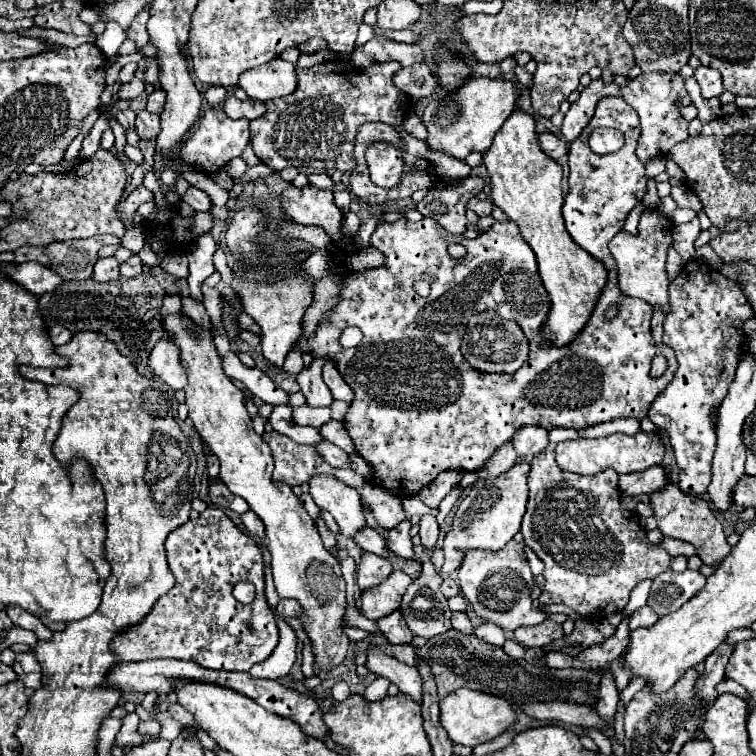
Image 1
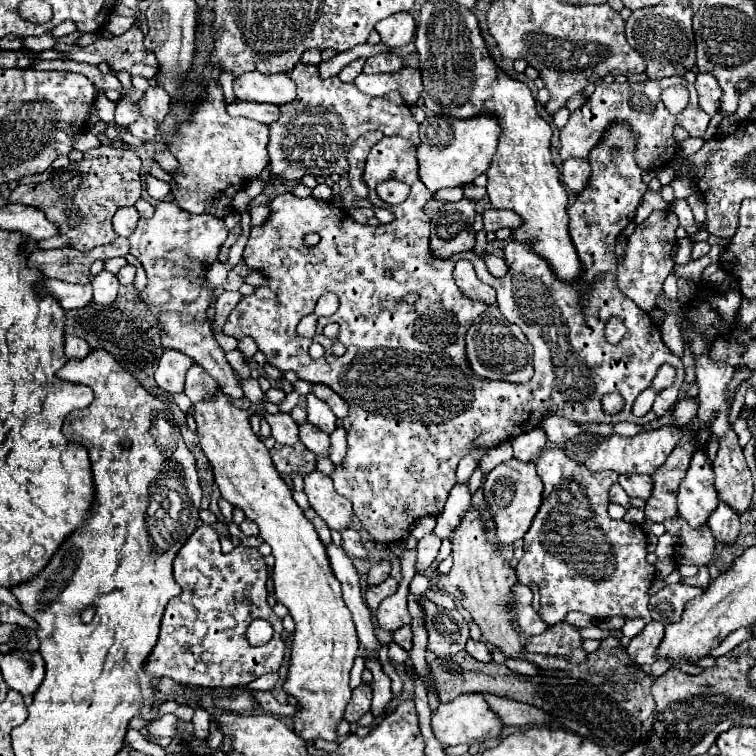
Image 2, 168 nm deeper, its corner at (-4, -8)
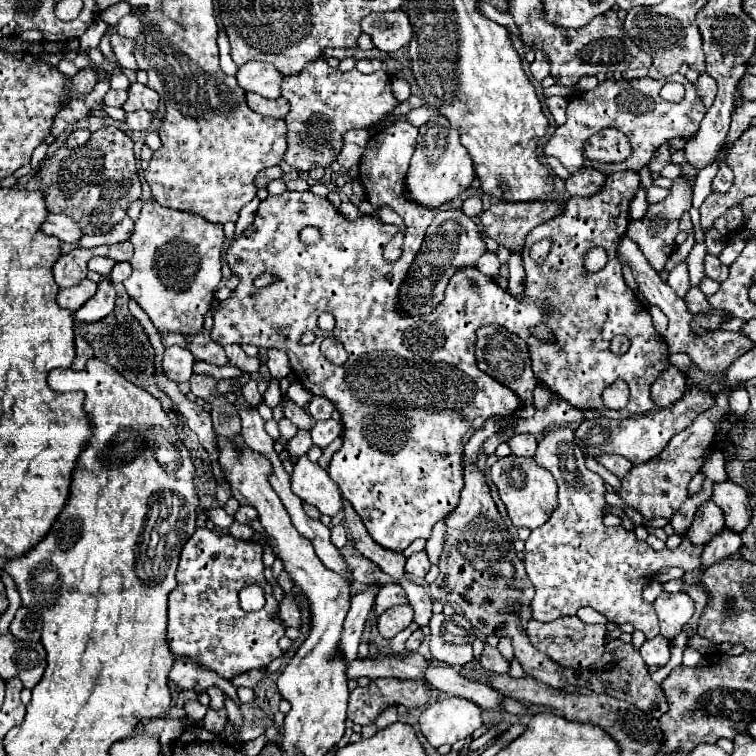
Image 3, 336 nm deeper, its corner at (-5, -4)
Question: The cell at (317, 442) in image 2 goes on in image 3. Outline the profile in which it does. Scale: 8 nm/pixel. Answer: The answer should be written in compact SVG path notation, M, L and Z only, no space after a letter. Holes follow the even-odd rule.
M287 401L287 403L285 403L285 417L291 419L301 431L311 433L311 429L313 429L313 419L309 417L309 413L307 413L303 407L297 407L295 403Z

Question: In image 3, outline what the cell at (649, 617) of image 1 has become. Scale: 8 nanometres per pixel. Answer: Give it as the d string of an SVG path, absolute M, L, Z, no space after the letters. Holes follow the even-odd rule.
M657 635L655 639L647 639L641 647L639 653L643 657L643 661L651 667L651 665L659 665L663 667L669 661L669 641L663 635Z

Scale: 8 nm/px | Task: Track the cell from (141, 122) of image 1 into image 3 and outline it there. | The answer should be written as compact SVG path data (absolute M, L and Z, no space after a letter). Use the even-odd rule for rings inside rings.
M137 111L137 113L127 113L125 123L129 125L131 131L145 131L151 125L153 115L149 111Z

